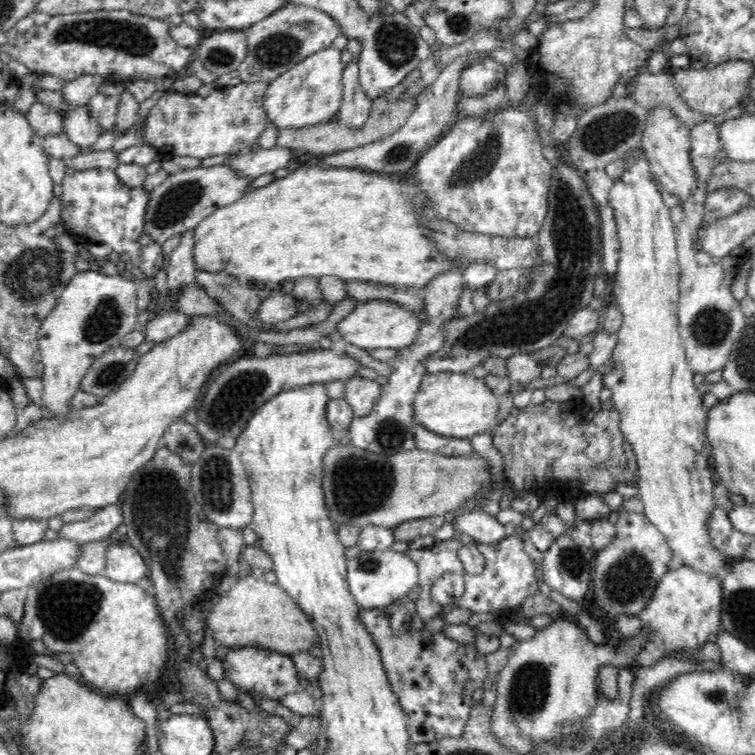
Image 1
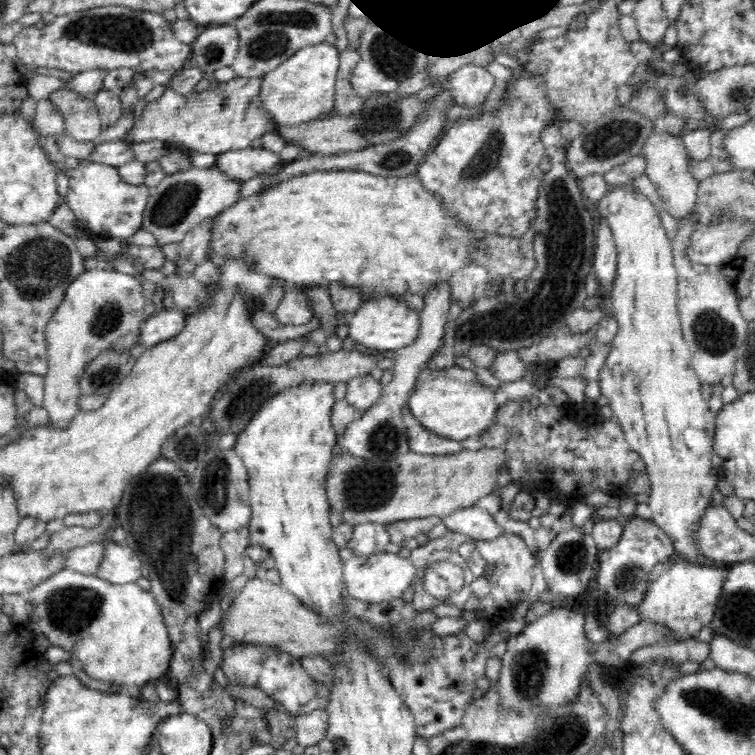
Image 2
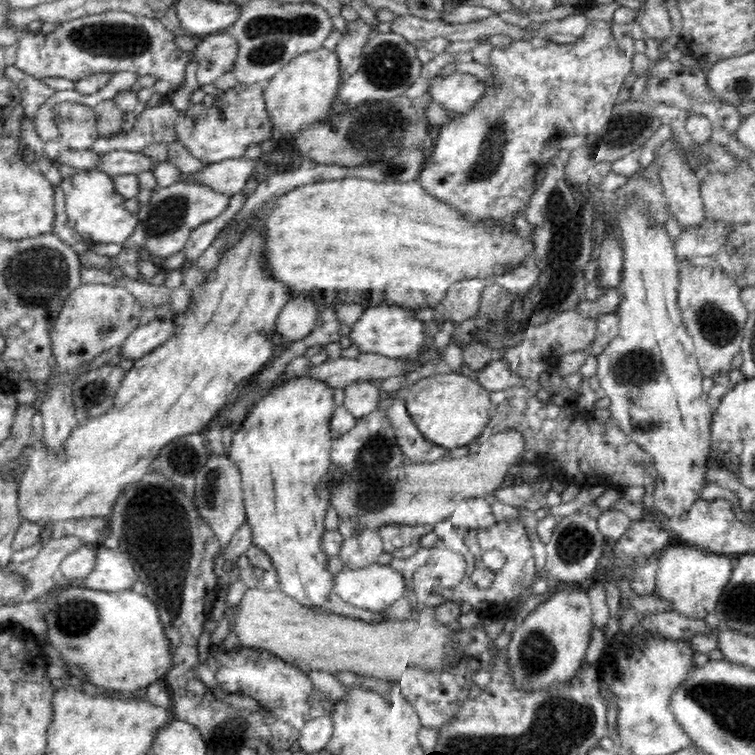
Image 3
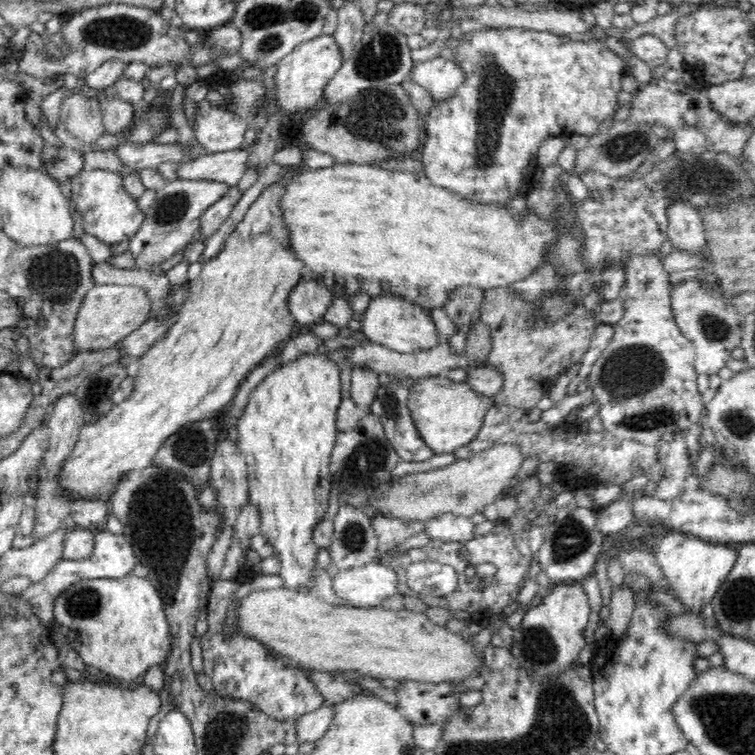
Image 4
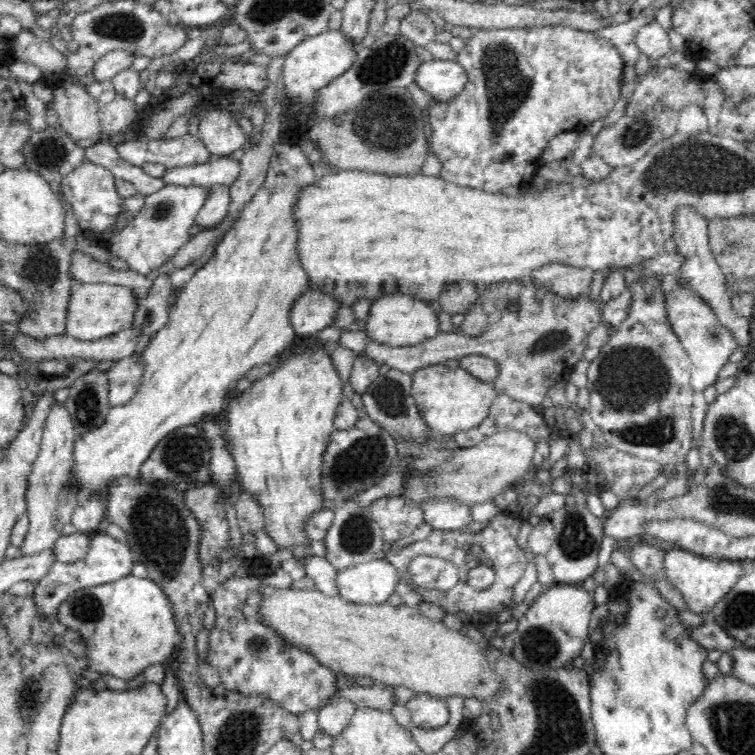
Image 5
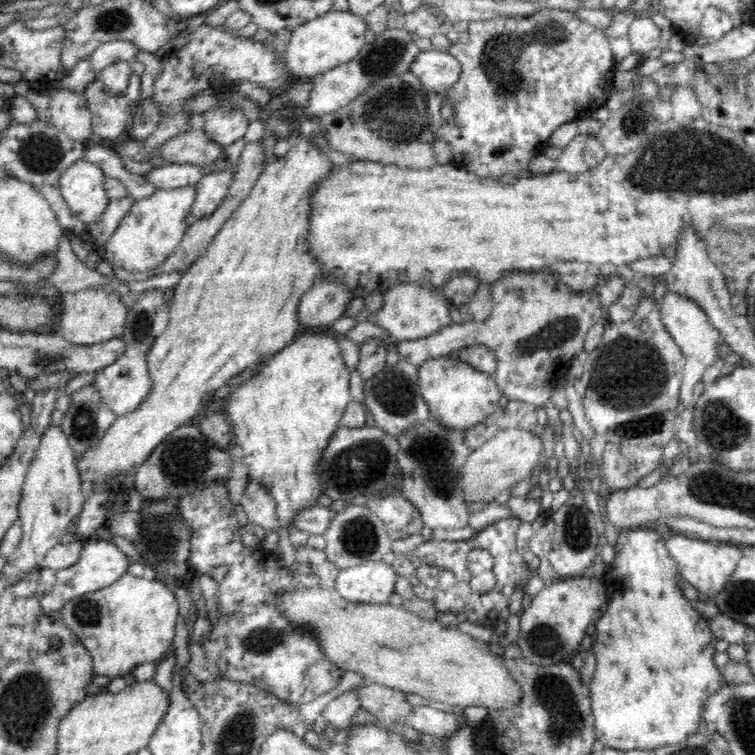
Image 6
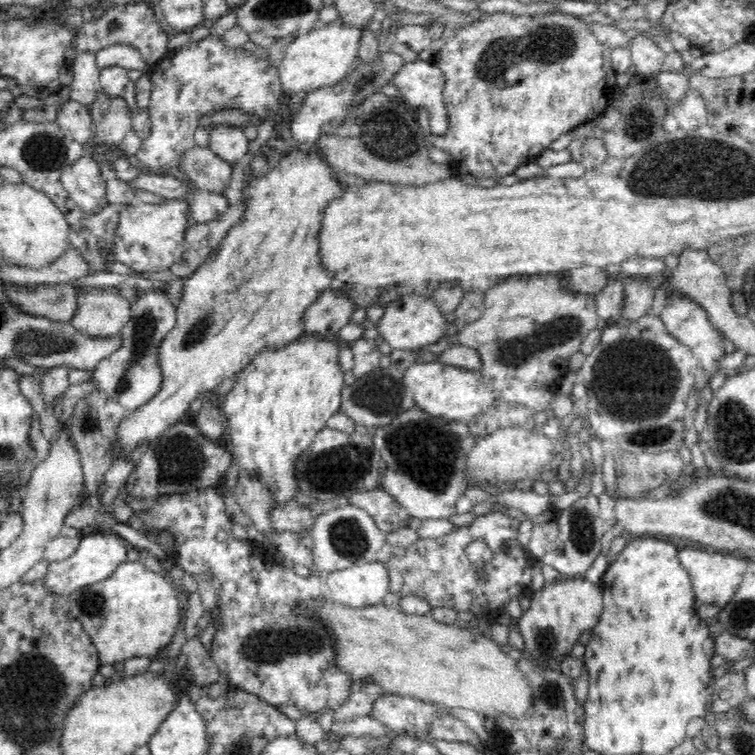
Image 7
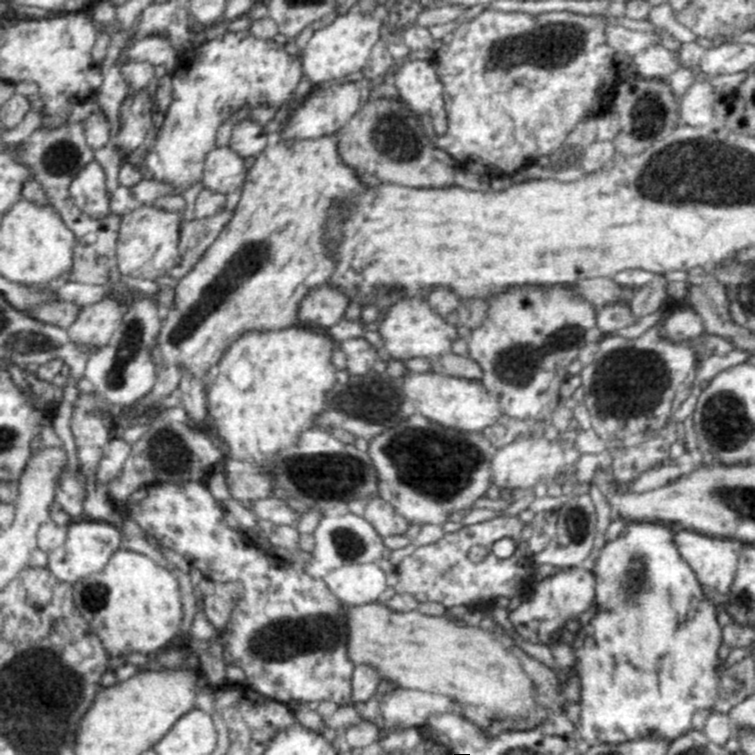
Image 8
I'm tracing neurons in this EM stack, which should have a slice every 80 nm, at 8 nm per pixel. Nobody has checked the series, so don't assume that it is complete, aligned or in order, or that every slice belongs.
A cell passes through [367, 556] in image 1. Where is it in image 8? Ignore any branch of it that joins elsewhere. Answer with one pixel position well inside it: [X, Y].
[363, 584]

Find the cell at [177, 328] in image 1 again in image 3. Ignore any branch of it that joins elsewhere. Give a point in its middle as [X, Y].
[146, 339]

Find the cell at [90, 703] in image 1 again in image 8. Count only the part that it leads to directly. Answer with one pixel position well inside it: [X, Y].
[128, 719]

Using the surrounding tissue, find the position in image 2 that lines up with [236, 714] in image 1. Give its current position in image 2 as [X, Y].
[238, 714]

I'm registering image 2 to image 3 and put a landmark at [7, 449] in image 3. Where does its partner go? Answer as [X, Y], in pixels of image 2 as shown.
[10, 441]

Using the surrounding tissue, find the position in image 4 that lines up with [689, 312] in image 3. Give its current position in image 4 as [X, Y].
[686, 316]

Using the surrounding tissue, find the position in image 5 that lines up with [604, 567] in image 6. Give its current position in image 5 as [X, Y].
[605, 573]

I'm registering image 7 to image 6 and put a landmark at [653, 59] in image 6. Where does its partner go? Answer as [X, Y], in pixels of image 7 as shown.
[658, 73]

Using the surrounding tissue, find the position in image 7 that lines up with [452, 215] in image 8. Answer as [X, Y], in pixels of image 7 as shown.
[454, 211]

